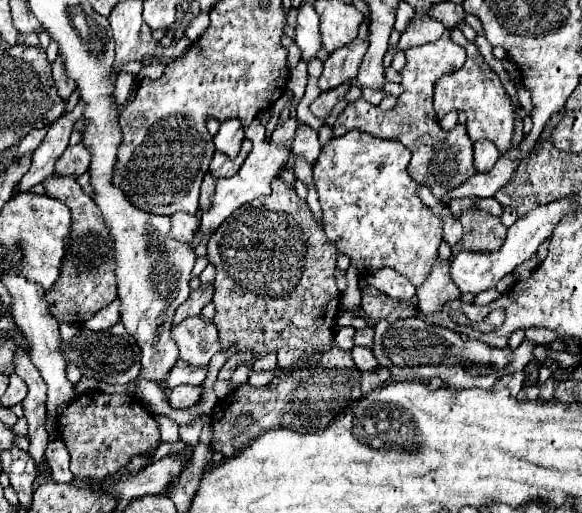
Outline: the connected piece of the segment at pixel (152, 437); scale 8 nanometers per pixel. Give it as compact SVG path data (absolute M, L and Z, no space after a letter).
M80 394L58 418L58 434L70 452L70 472L74 478L106 478L130 462L134 454L146 454L160 442L154 416L132 396Z

